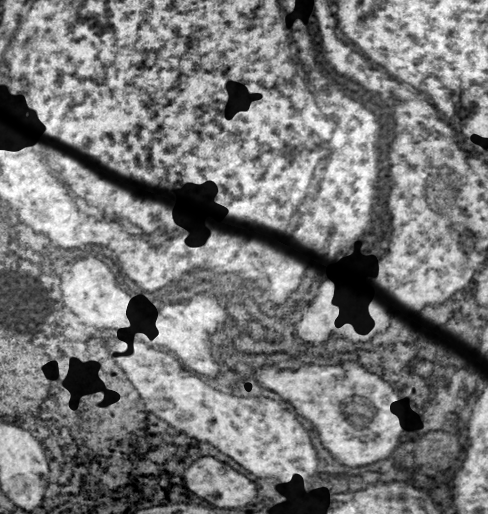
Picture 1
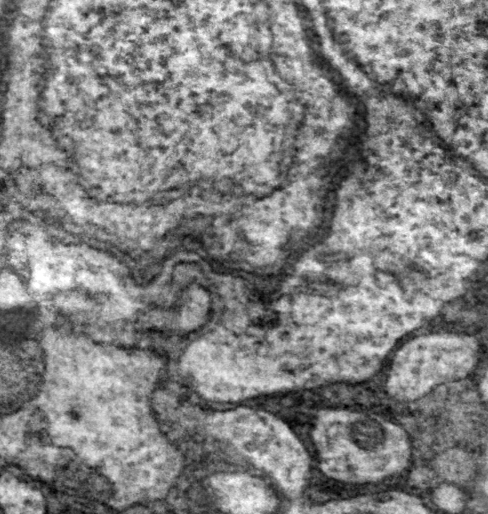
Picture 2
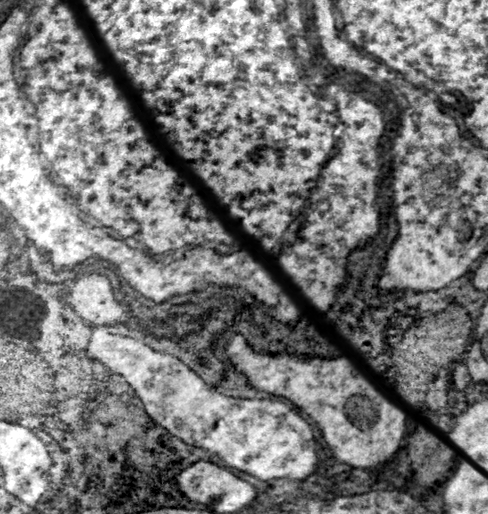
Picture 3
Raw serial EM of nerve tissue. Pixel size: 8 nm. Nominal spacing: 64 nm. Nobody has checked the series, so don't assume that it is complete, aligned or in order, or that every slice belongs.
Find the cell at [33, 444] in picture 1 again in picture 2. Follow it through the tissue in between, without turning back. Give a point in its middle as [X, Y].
[24, 505]

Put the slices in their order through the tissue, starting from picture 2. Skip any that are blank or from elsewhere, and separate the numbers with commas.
2, 1, 3

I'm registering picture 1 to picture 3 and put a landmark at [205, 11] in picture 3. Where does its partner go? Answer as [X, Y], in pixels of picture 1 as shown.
[215, 8]

